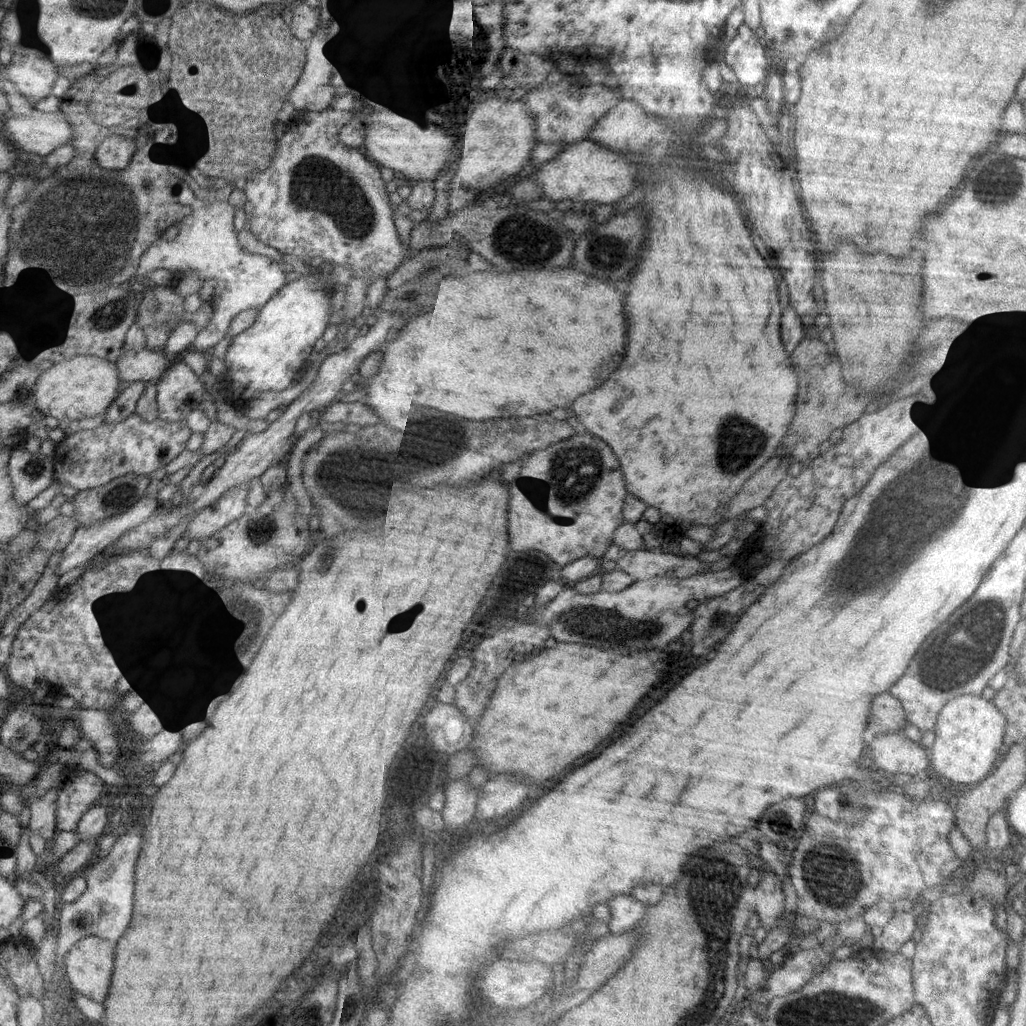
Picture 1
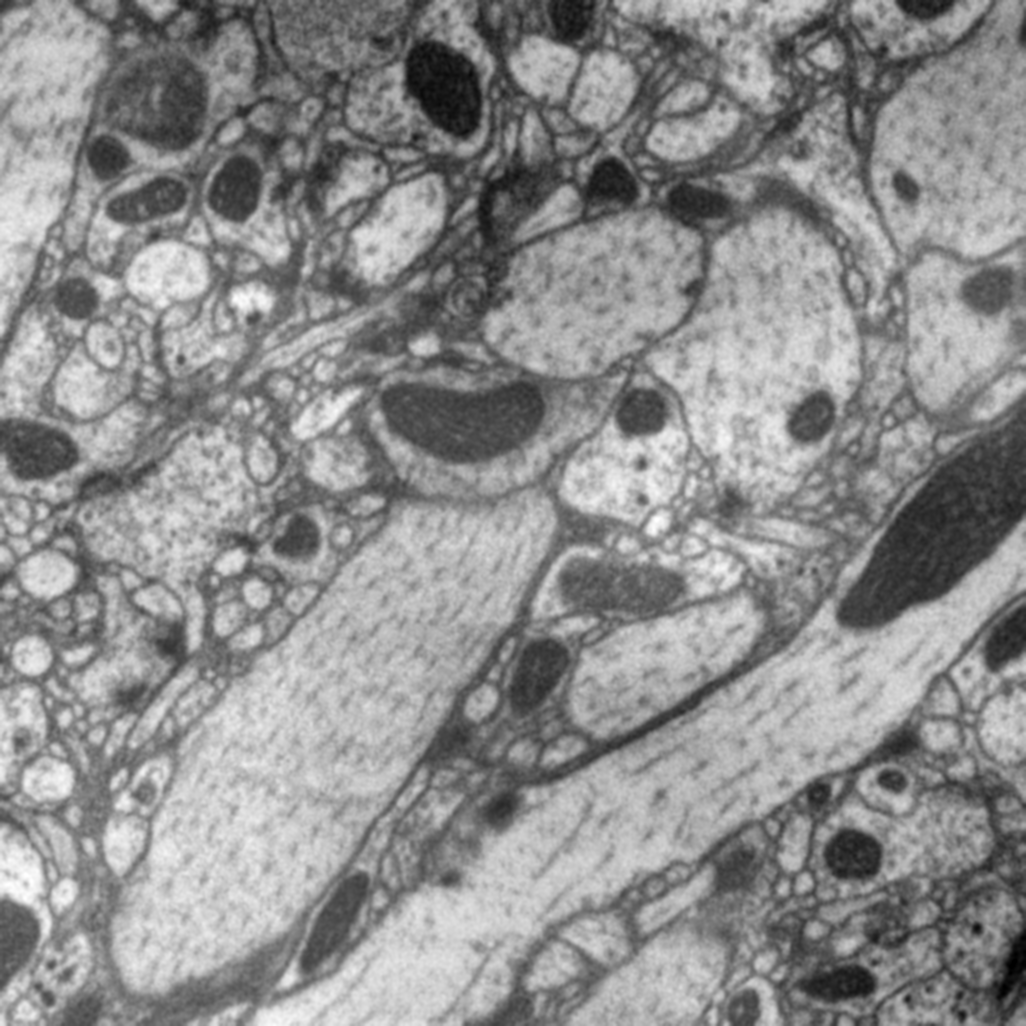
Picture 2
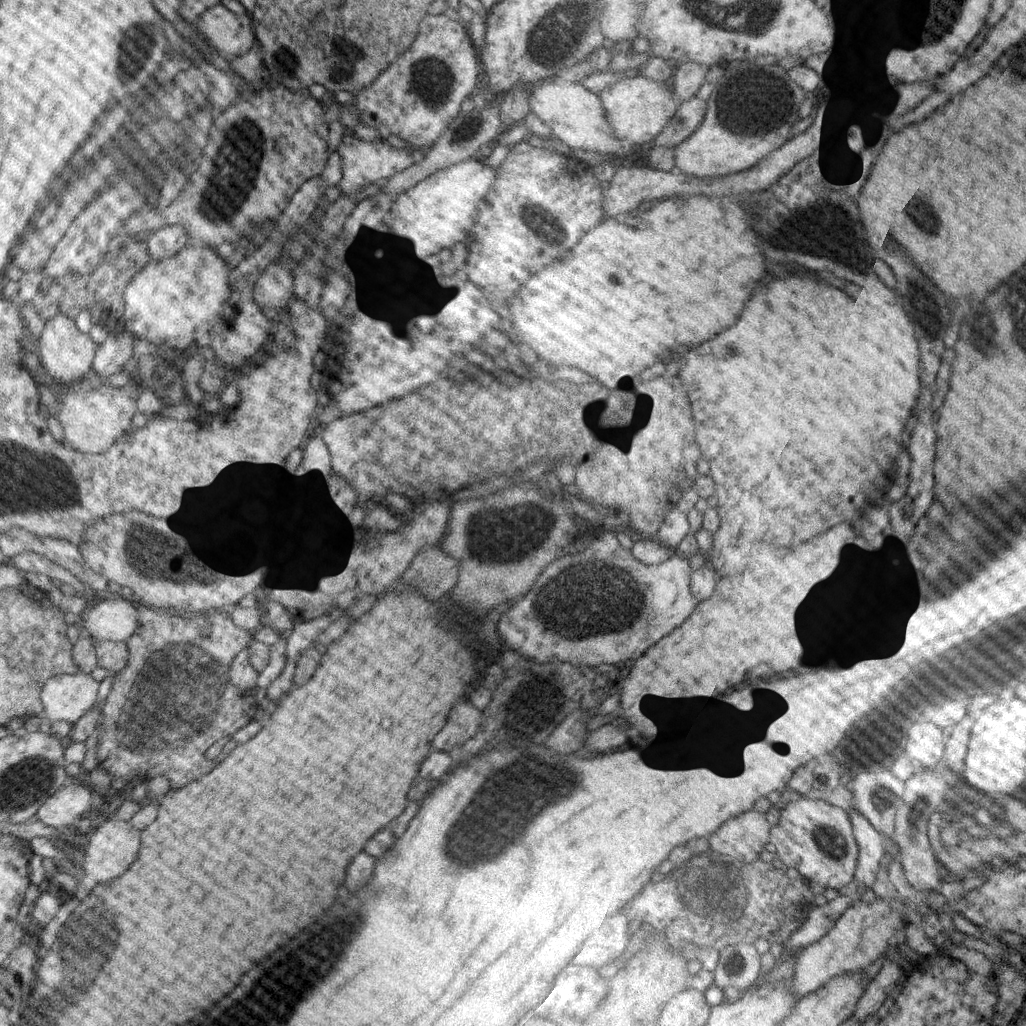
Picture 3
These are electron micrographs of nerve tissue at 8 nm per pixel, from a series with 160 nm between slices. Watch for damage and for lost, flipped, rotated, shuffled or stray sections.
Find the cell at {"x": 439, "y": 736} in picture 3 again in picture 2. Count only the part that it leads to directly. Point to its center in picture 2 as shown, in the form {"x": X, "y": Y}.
{"x": 481, "y": 703}

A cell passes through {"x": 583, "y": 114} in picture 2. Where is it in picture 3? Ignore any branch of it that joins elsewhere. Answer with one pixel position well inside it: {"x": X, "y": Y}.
{"x": 638, "y": 107}

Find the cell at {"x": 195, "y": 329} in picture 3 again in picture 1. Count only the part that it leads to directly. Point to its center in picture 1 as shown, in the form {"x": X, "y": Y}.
{"x": 82, "y": 387}

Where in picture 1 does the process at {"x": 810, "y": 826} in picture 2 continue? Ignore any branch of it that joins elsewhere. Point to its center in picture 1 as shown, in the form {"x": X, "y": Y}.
{"x": 770, "y": 897}

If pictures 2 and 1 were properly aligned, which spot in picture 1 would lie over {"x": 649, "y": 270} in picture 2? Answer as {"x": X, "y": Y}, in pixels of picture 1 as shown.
{"x": 584, "y": 326}

